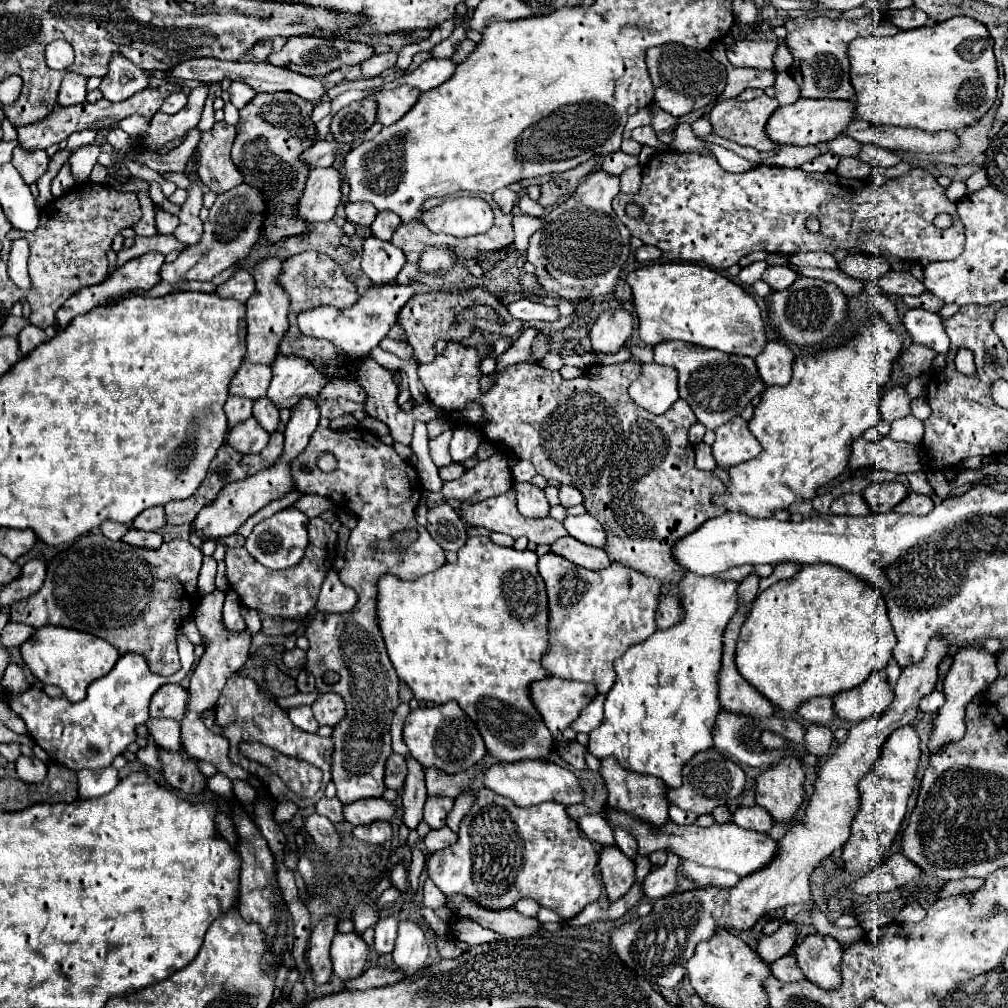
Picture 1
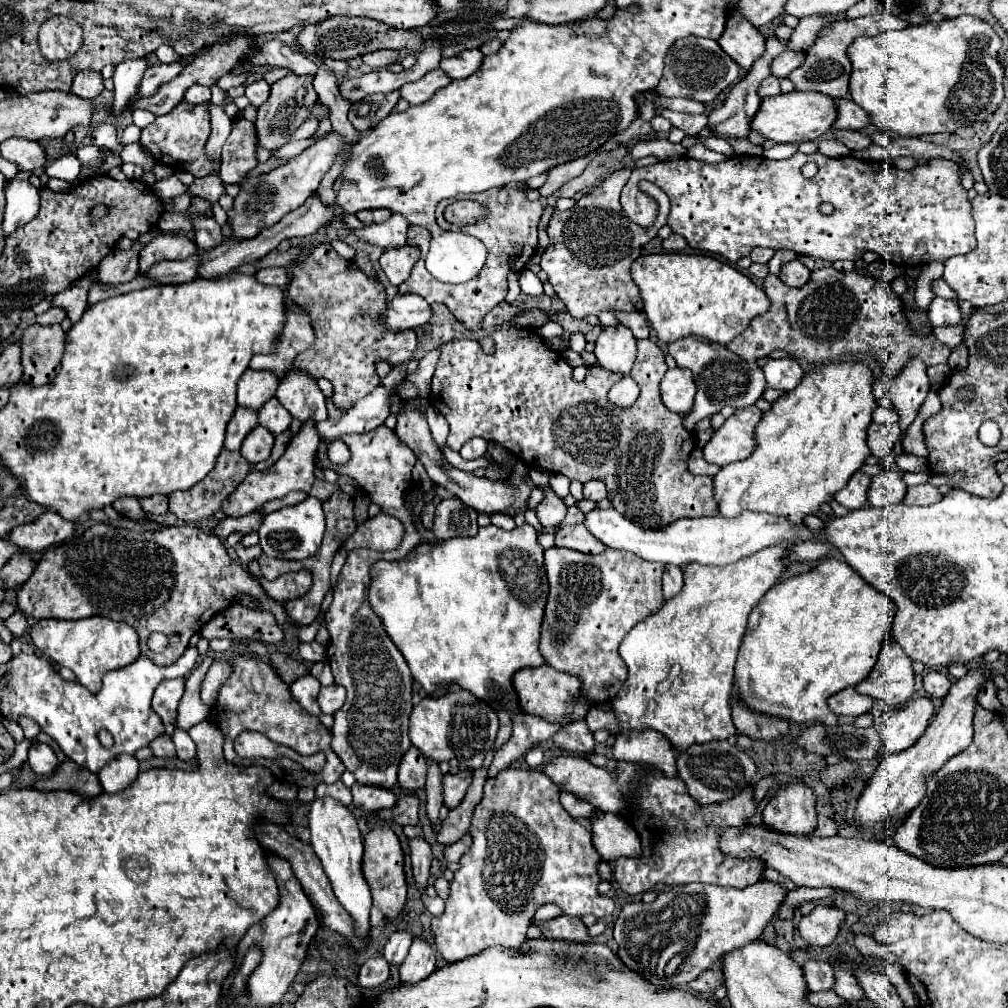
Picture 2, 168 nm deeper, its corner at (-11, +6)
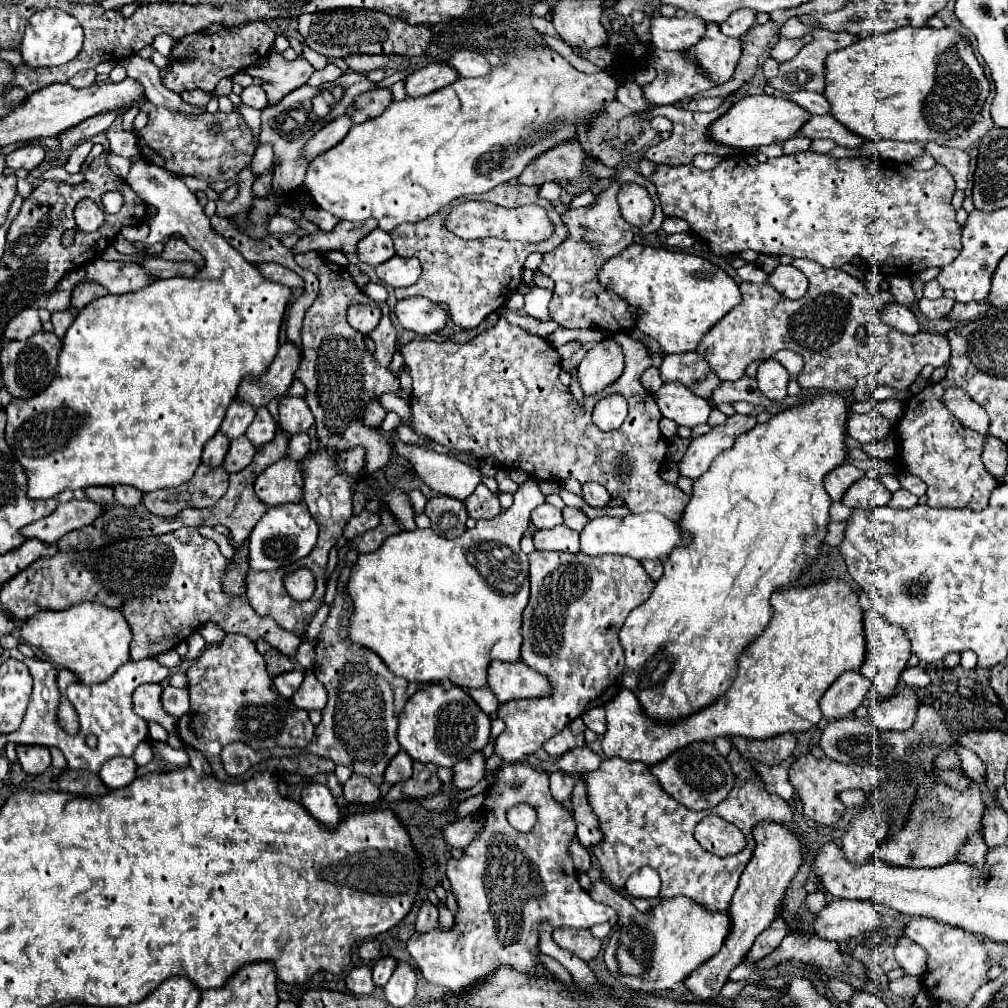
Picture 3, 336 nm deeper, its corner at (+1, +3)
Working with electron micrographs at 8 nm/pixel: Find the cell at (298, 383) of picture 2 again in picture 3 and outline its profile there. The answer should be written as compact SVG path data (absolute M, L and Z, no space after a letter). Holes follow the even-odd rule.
M282 395L280 405L278 405L278 419L284 431L288 433L300 433L308 431L310 425L314 423L314 415L306 401L302 397L292 397L292 395Z

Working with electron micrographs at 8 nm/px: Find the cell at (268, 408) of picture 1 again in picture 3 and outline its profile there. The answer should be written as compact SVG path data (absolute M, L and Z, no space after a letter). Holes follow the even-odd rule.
M256 409L256 417L250 423L250 427L246 429L246 437L256 445L264 445L270 443L274 439L274 431L276 431L276 421L270 415L268 409Z

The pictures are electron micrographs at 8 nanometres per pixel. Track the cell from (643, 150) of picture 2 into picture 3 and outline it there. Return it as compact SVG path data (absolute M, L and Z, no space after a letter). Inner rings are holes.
M728 97L724 101L724 105L716 111L710 111L710 113L692 113L692 111L682 111L682 109L674 109L674 105L656 105L654 109L646 111L642 117L656 117L656 115L662 115L662 117L668 117L674 125L672 129L672 135L670 139L654 145L654 147L648 147L644 157L652 163L664 163L664 165L688 165L692 161L692 157L696 153L714 153L714 155L720 155L720 157L726 157L726 155L736 155L740 153L738 149L730 149L728 145L718 145L714 143L714 139L710 137L710 125L716 121L716 117L722 117L730 107L734 105L734 97Z

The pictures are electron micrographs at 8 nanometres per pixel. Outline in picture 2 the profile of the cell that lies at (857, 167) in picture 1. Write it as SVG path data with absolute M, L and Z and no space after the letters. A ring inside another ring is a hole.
M832 128L836 138L846 144L850 150L862 150L862 148L868 148L872 144L872 138L870 134L864 134L860 130L838 130L838 128Z

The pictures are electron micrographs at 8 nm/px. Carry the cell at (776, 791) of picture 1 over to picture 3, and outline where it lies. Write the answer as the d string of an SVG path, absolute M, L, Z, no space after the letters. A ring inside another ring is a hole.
M760 821L752 833L754 833L756 849L754 849L754 855L740 877L738 889L736 889L736 893L732 897L732 905L728 909L730 919L732 919L732 933L728 935L726 943L722 945L720 953L714 955L712 959L708 959L706 963L702 963L684 981L686 987L702 999L716 999L718 997L722 985L728 981L728 973L736 965L742 963L742 959L750 951L754 939L778 917L782 899L786 897L786 891L802 865L804 843L790 829L786 829L786 825L780 825L774 821Z

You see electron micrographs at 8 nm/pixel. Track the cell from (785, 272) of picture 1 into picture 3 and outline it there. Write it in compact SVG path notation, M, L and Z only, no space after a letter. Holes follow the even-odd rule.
M778 265L770 277L768 283L782 293L788 299L800 299L808 289L808 279L804 273L800 273L794 265Z

